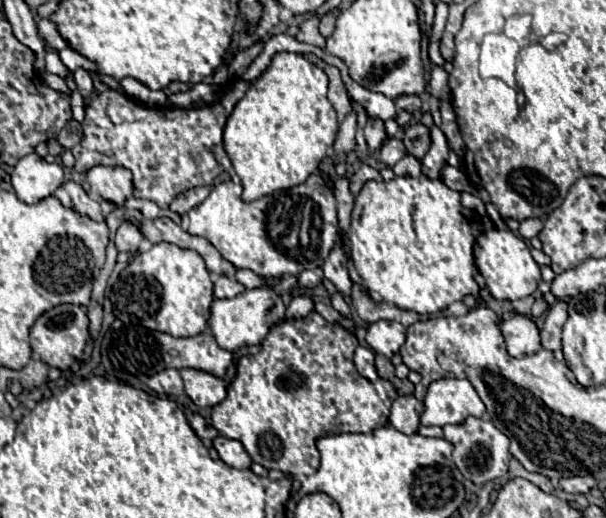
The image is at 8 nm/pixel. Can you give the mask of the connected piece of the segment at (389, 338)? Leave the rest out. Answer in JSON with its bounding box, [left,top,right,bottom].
[365,321,405,359]

